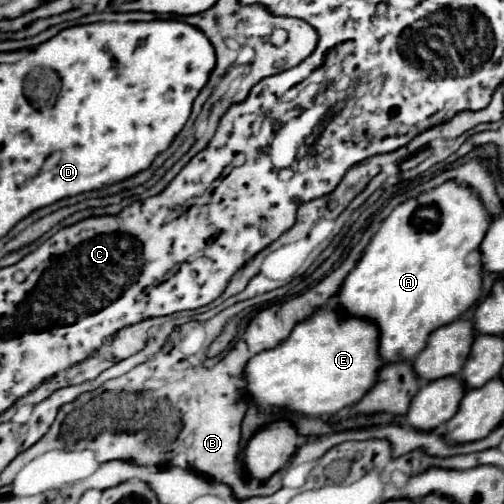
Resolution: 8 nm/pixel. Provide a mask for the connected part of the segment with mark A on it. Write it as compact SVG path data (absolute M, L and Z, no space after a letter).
M442 183L440 187L434 187L432 191L424 191L420 193L416 199L408 199L404 203L400 203L380 225L378 233L372 237L370 245L366 247L364 255L360 257L358 265L350 271L348 279L344 281L342 285L342 297L338 293L338 307L342 307L346 313L350 315L358 315L358 317L364 317L364 319L374 319L378 329L380 329L380 357L390 363L392 359L414 359L424 347L426 347L426 341L430 337L430 333L442 325L448 325L452 321L456 321L468 307L472 307L478 297L480 297L480 291L482 291L482 255L480 253L472 253L472 251L478 251L480 249L480 243L486 235L490 227L490 219L488 219L488 211L484 211L484 207L480 207L480 199L476 199L476 193L474 191L468 191L468 187L460 187L460 183Z

